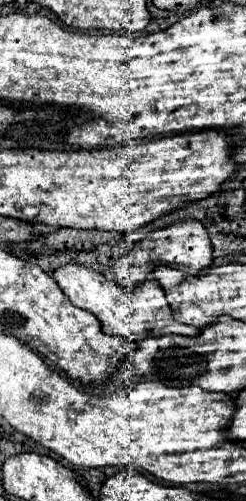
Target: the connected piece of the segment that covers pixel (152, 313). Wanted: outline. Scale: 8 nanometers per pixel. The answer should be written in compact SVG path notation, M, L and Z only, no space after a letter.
M63 265L53 273L53 279L57 281L61 291L67 295L67 299L75 307L91 311L101 321L101 329L107 335L123 335L129 341L141 341L149 335L193 337L193 335L201 333L201 329L181 325L173 319L173 315L169 311L169 303L165 299L165 293L157 281L145 281L137 293L129 295L121 285L117 285L117 283L105 279L105 275L101 275L89 267L81 267L81 265Z

